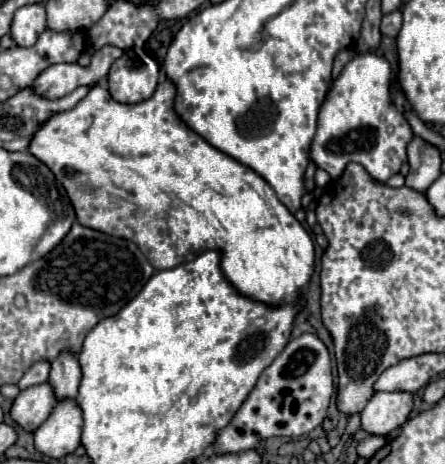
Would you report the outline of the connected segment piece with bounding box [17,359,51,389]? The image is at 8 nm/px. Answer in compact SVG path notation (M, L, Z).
M41 359L41 361L33 363L33 365L25 371L25 375L21 377L21 381L17 383L19 389L27 389L27 387L31 387L31 385L35 385L35 383L47 381L49 369L51 369L51 363L49 363L47 359Z

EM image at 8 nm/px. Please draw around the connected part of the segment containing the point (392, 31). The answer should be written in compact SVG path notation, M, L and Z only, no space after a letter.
M393 11L393 13L387 13L383 15L383 21L381 21L381 33L387 35L387 37L397 37L399 29L401 29L401 11Z

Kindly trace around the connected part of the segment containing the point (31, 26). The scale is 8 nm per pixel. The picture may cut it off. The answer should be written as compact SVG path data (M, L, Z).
M25 5L17 9L11 23L11 37L19 47L31 47L37 37L45 31L45 7L43 5Z

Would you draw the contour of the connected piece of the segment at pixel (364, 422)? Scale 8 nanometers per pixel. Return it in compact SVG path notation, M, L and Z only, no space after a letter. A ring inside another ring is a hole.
M379 391L361 413L361 427L371 435L387 437L399 429L413 409L413 395L407 391Z

